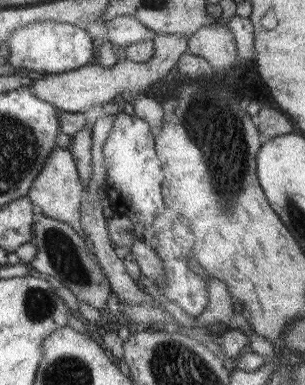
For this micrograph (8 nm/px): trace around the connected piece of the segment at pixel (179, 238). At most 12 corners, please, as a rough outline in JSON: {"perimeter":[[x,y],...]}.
{"perimeter":[[115,114],[102,146],[104,194],[163,261],[155,285],[192,317],[203,278],[193,236],[163,206],[154,134]]}

